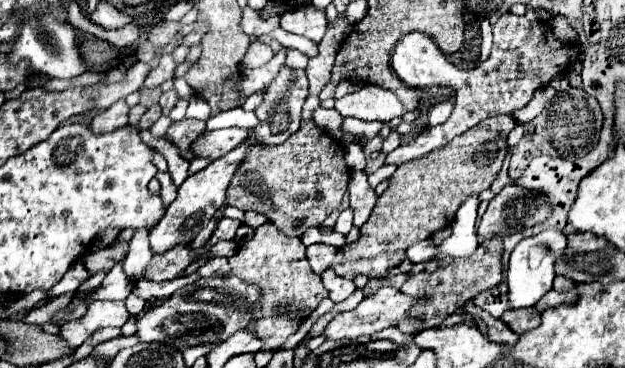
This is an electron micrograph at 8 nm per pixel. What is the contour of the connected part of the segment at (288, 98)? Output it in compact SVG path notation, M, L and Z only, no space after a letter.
M283 66L279 70L279 76L271 82L271 86L265 92L265 98L261 106L255 110L259 118L259 126L253 130L253 136L263 142L263 144L281 144L285 142L293 132L299 130L299 116L301 116L301 106L307 98L307 76L305 70L293 70Z

